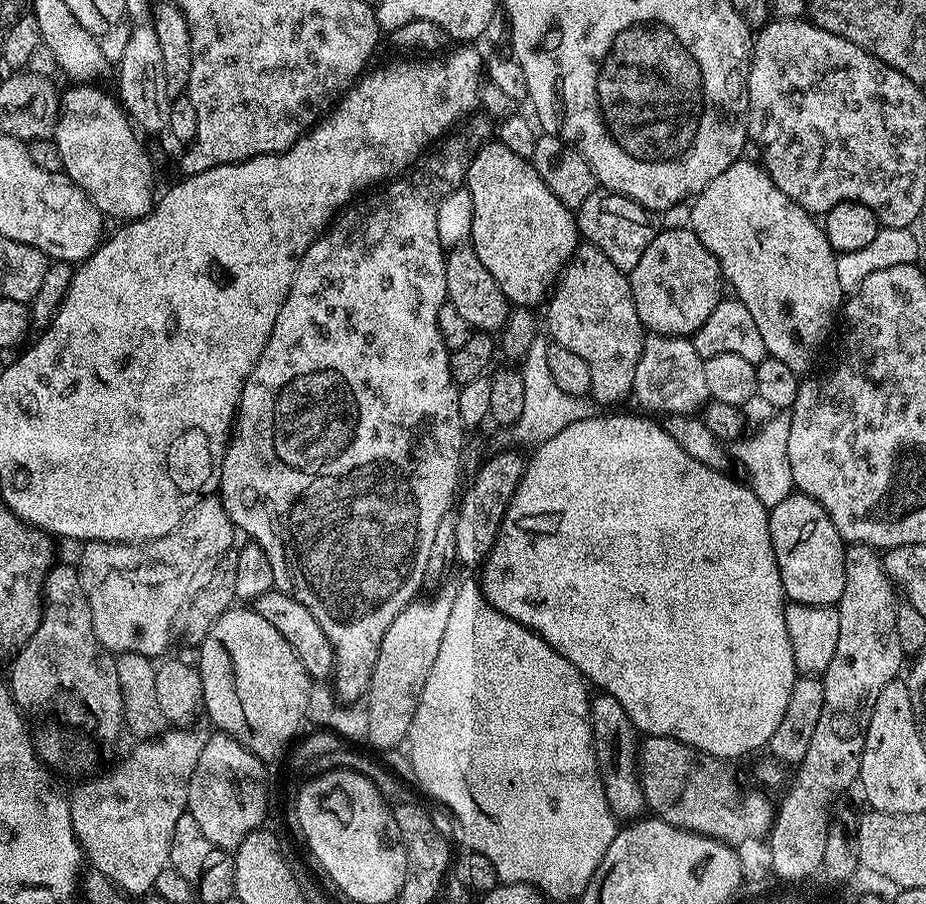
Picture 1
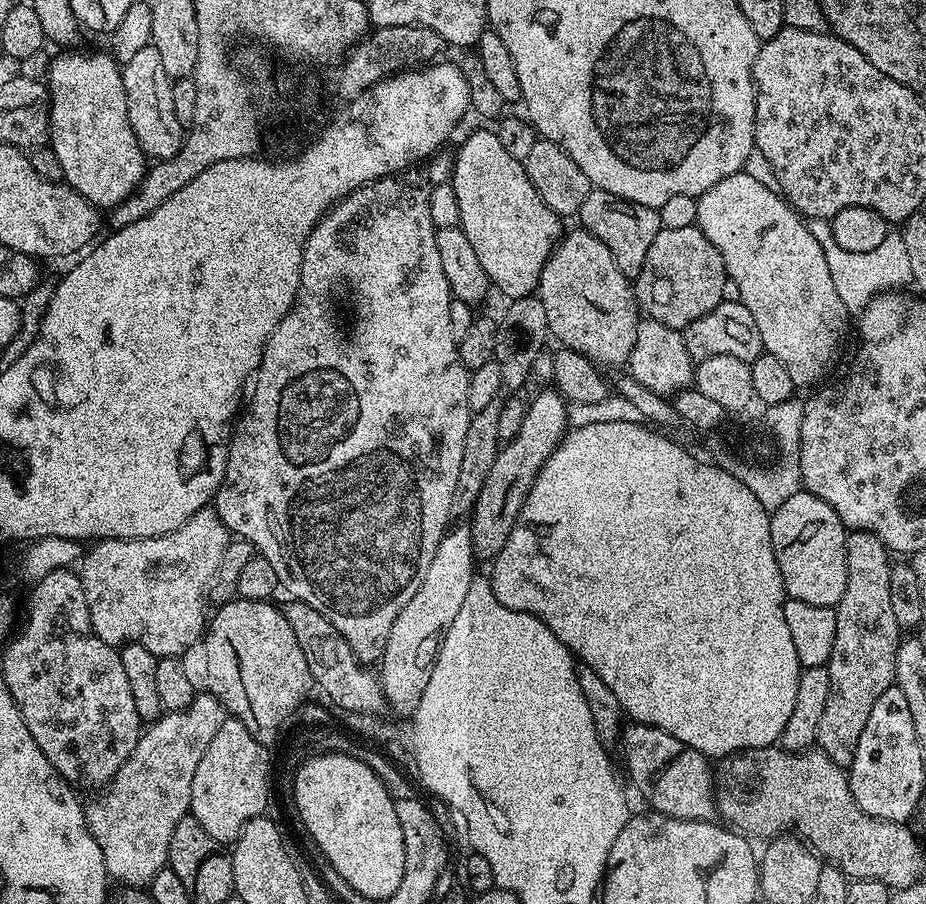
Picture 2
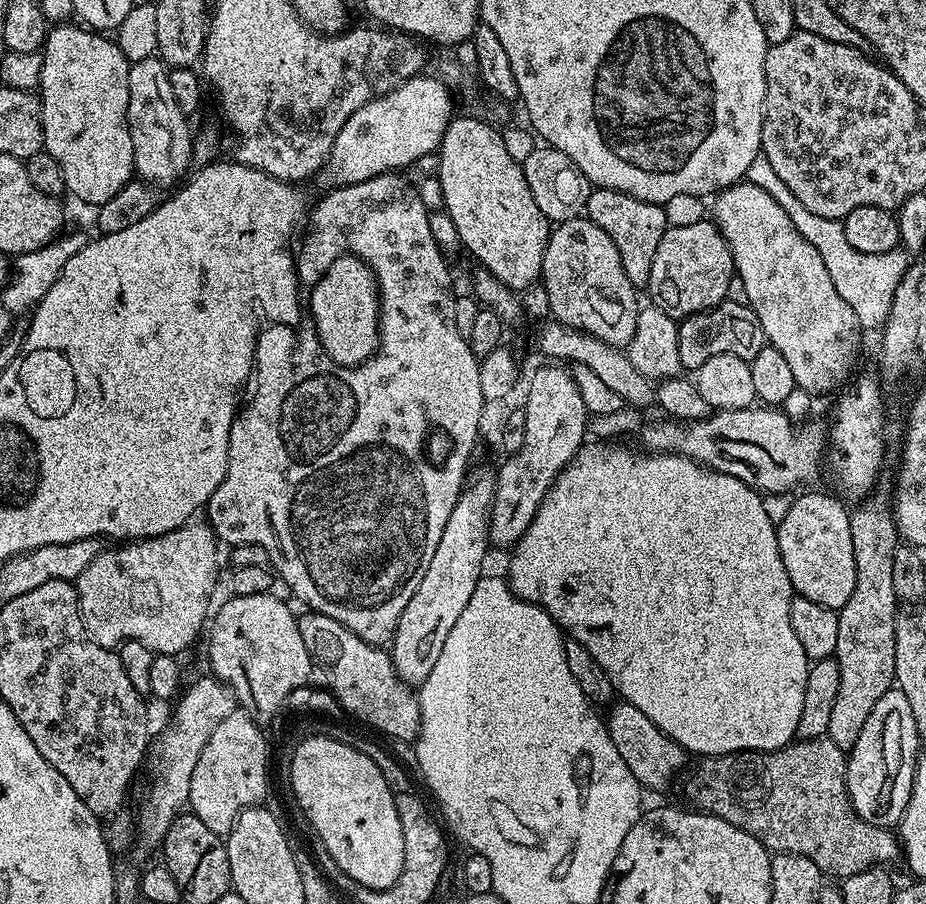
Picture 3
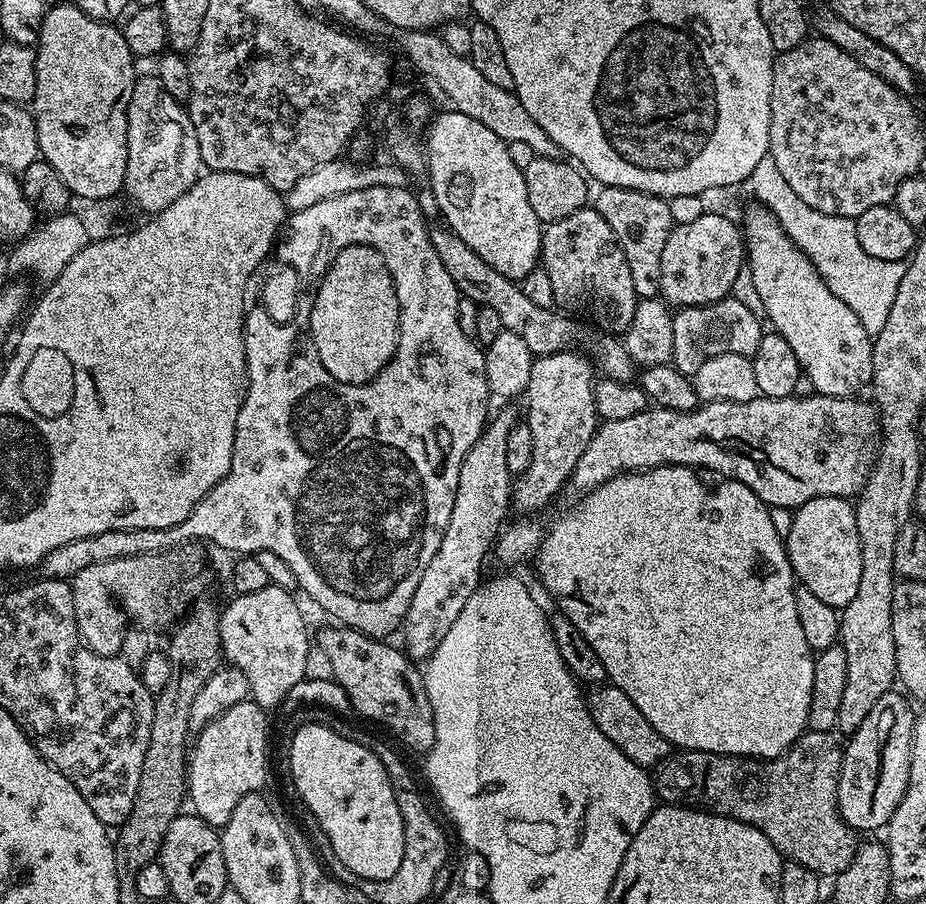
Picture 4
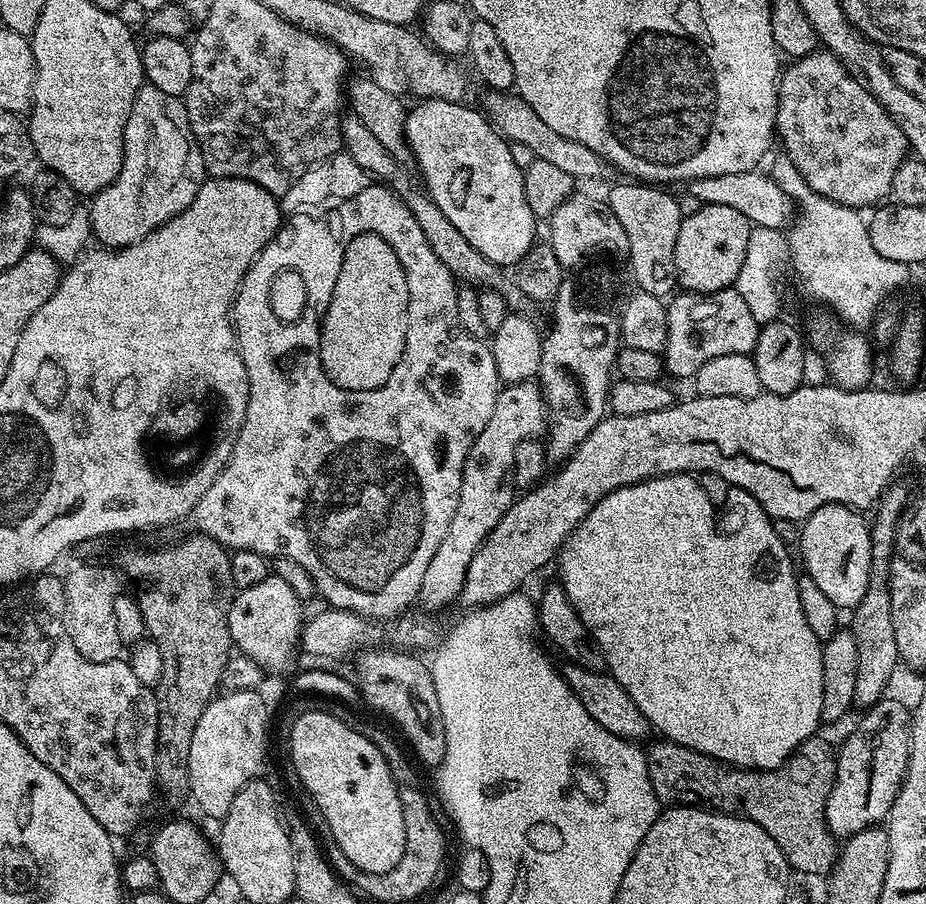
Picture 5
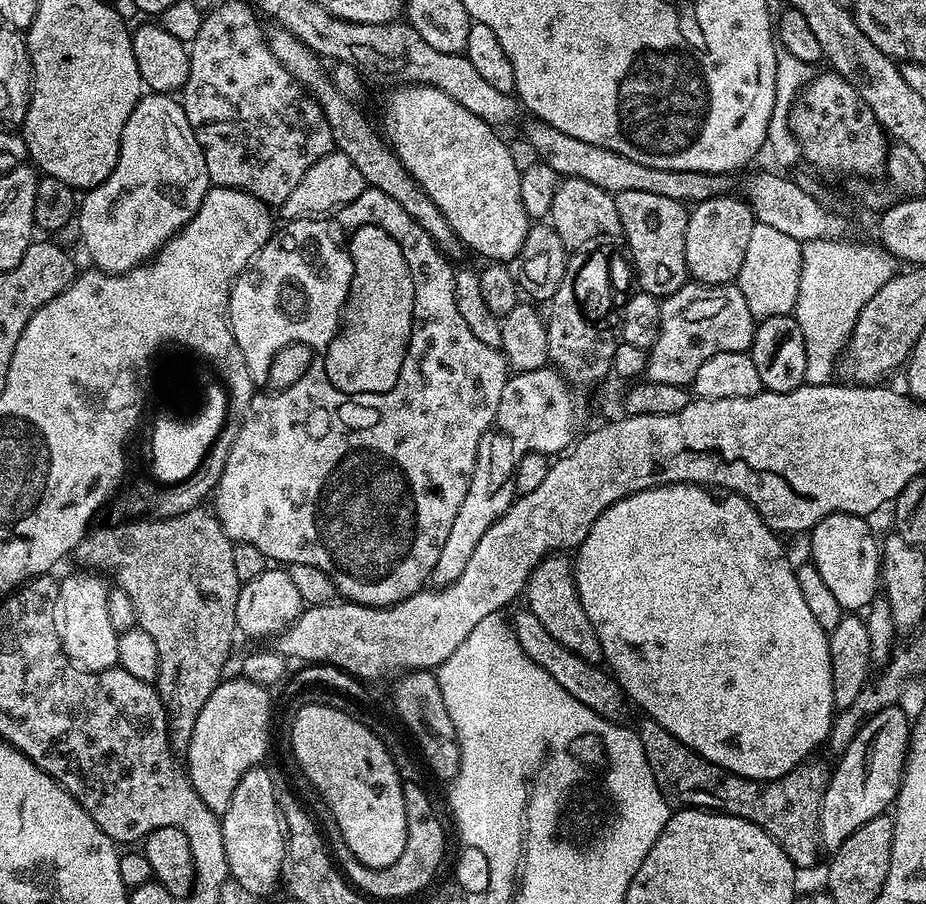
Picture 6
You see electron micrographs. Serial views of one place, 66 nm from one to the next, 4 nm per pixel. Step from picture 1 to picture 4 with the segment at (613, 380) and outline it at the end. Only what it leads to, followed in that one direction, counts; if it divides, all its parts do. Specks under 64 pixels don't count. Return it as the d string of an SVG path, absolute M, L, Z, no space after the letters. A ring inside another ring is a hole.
M595 207L579 208L574 210L574 214L566 214L566 218L547 225L540 238L540 255L542 267L550 274L550 282L554 285L554 298L557 305L565 309L581 308L582 311L589 312L601 329L613 334L623 334L627 330L630 326L630 318L634 318L634 310L638 303L634 278L630 278L630 265L626 262L626 254L614 230L610 230L610 222L606 222L606 218L602 218L602 214L597 212Z

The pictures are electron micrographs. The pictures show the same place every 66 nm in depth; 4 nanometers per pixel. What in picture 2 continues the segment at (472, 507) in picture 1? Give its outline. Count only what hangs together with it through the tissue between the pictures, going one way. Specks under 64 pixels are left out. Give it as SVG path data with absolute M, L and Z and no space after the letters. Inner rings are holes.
M556 390L540 392L533 400L527 401L528 413L522 422L522 430L514 439L507 441L500 448L494 460L477 504L470 513L470 527L472 530L472 549L476 560L491 562L506 546L510 538L510 530L514 530L518 514L542 470L542 466L554 454L554 450L560 445L569 431L568 422L569 405L564 397Z

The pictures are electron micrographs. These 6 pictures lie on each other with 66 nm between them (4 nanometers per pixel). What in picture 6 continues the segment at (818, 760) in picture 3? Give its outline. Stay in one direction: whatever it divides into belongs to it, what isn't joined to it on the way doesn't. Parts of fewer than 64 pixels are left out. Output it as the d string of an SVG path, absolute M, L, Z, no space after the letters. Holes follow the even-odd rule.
M647 718L638 725L642 750L646 750L646 762L654 770L654 782L668 799L669 805L703 808L709 812L724 812L728 816L741 816L754 822L791 858L797 869L804 870L816 860L820 843L820 800L828 785L829 769L820 764L805 762L790 774L777 780L751 780L719 768L687 748L670 730L658 726Z

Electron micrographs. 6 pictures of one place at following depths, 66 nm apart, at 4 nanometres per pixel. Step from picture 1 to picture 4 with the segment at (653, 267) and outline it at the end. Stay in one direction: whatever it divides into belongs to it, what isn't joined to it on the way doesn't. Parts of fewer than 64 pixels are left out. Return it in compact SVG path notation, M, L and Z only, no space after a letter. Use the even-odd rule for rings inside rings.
M704 212L685 224L677 223L670 238L666 238L659 295L677 309L713 304L731 293L736 277L745 268L741 225L720 212Z

